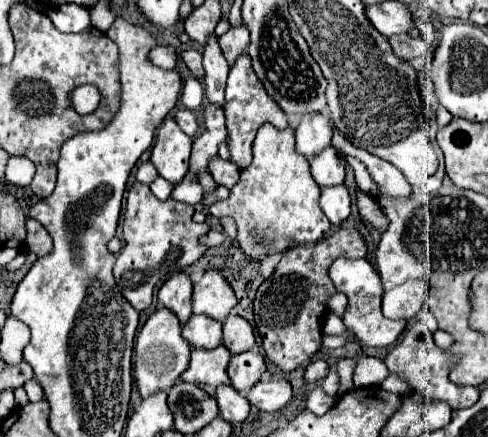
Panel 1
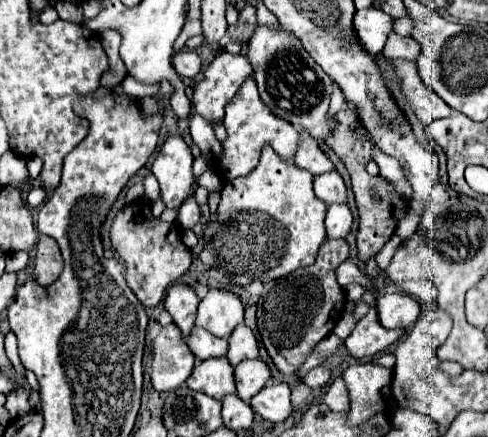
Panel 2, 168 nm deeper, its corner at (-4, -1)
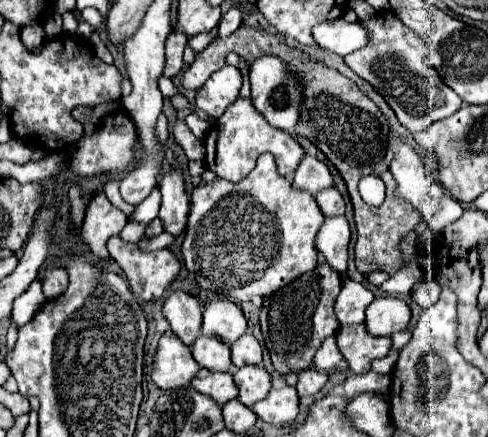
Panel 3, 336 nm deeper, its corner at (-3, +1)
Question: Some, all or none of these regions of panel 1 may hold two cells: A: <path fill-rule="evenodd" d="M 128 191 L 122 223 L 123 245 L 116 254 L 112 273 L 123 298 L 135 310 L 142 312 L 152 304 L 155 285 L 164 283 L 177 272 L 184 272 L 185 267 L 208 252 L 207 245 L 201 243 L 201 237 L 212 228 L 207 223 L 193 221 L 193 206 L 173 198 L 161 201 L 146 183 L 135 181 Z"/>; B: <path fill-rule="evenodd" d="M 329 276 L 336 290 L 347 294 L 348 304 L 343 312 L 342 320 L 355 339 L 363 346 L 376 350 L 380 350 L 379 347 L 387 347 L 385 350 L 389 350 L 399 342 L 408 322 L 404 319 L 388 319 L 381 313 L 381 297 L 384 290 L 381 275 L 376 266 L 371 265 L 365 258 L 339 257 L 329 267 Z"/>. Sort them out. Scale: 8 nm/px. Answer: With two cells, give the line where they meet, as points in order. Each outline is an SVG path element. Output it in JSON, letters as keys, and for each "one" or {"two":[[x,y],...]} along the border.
{"A":"one","B":"one"}

